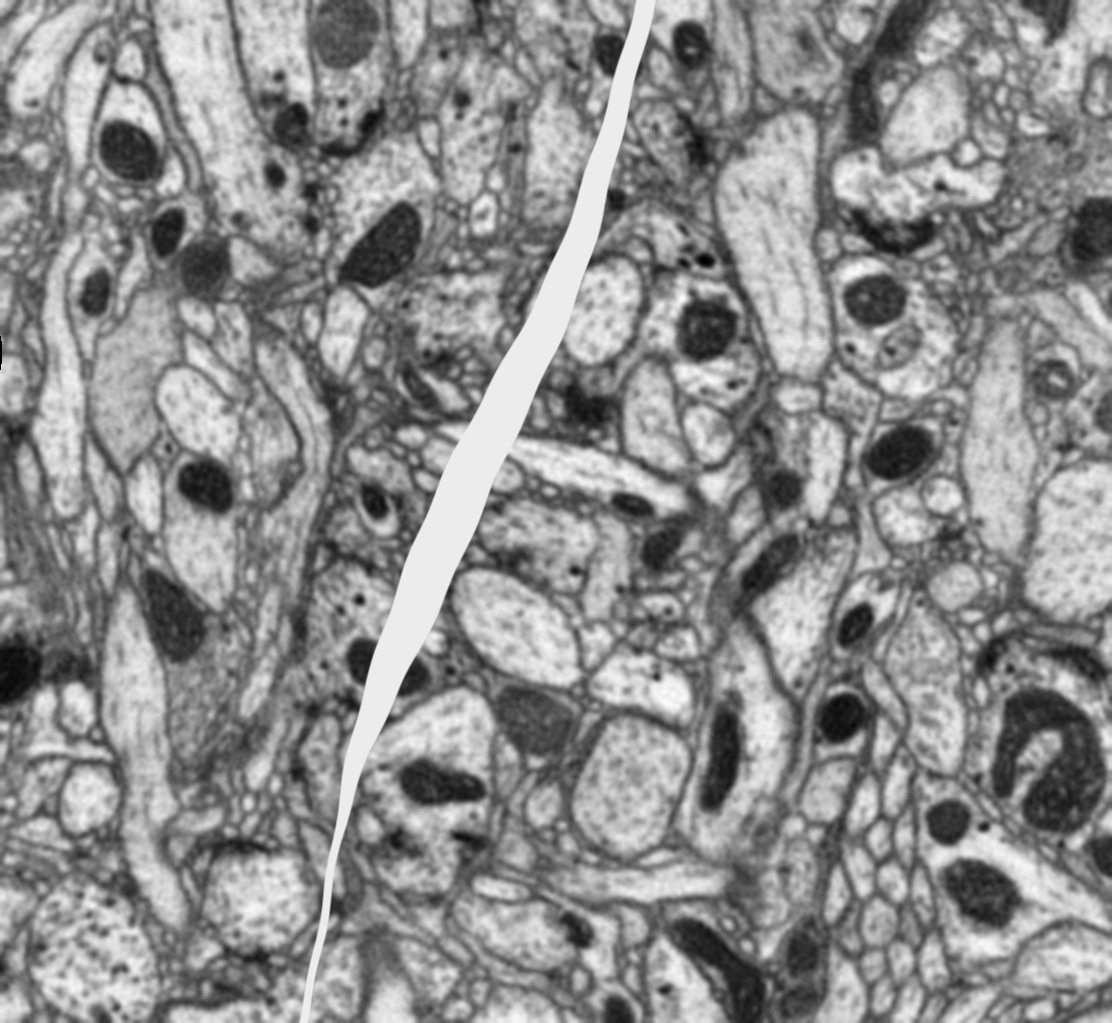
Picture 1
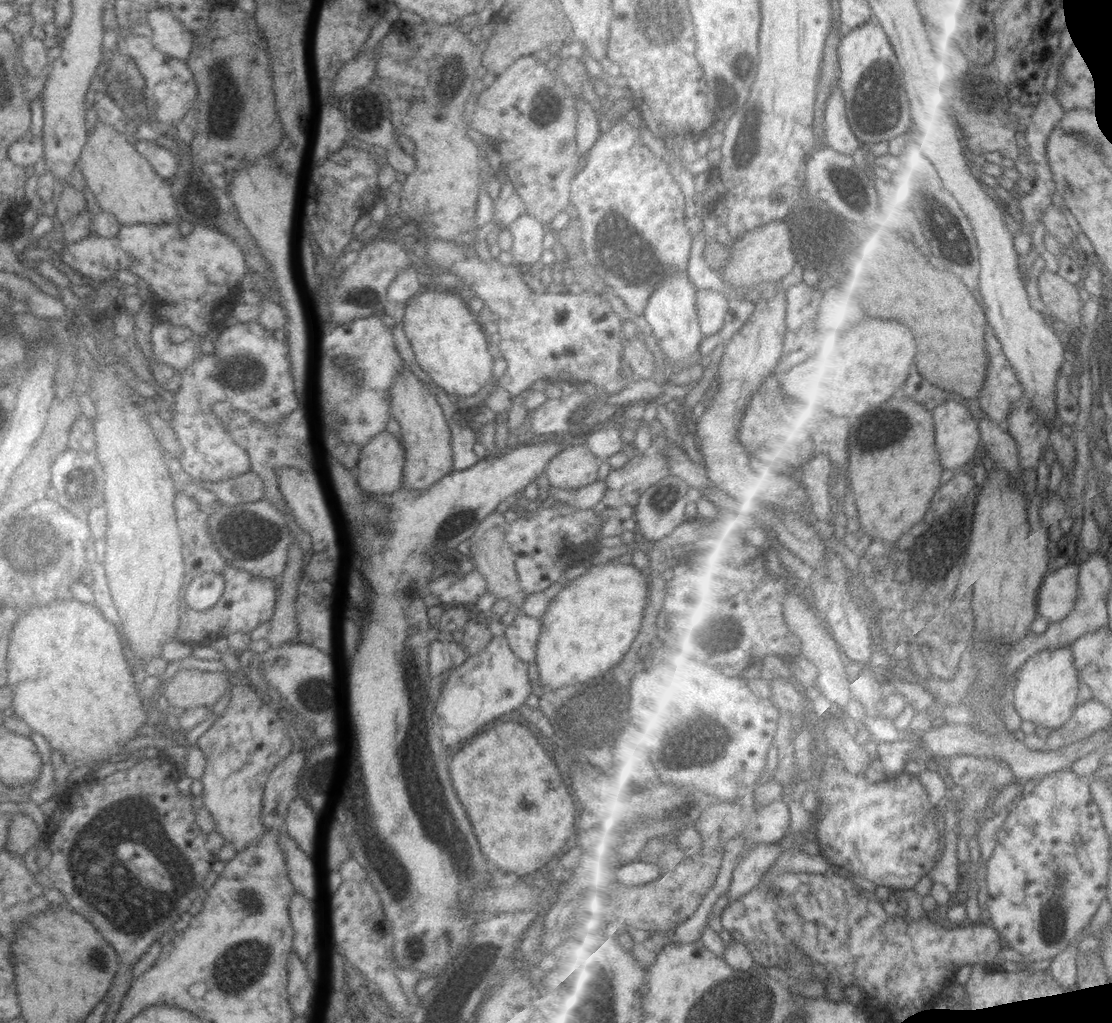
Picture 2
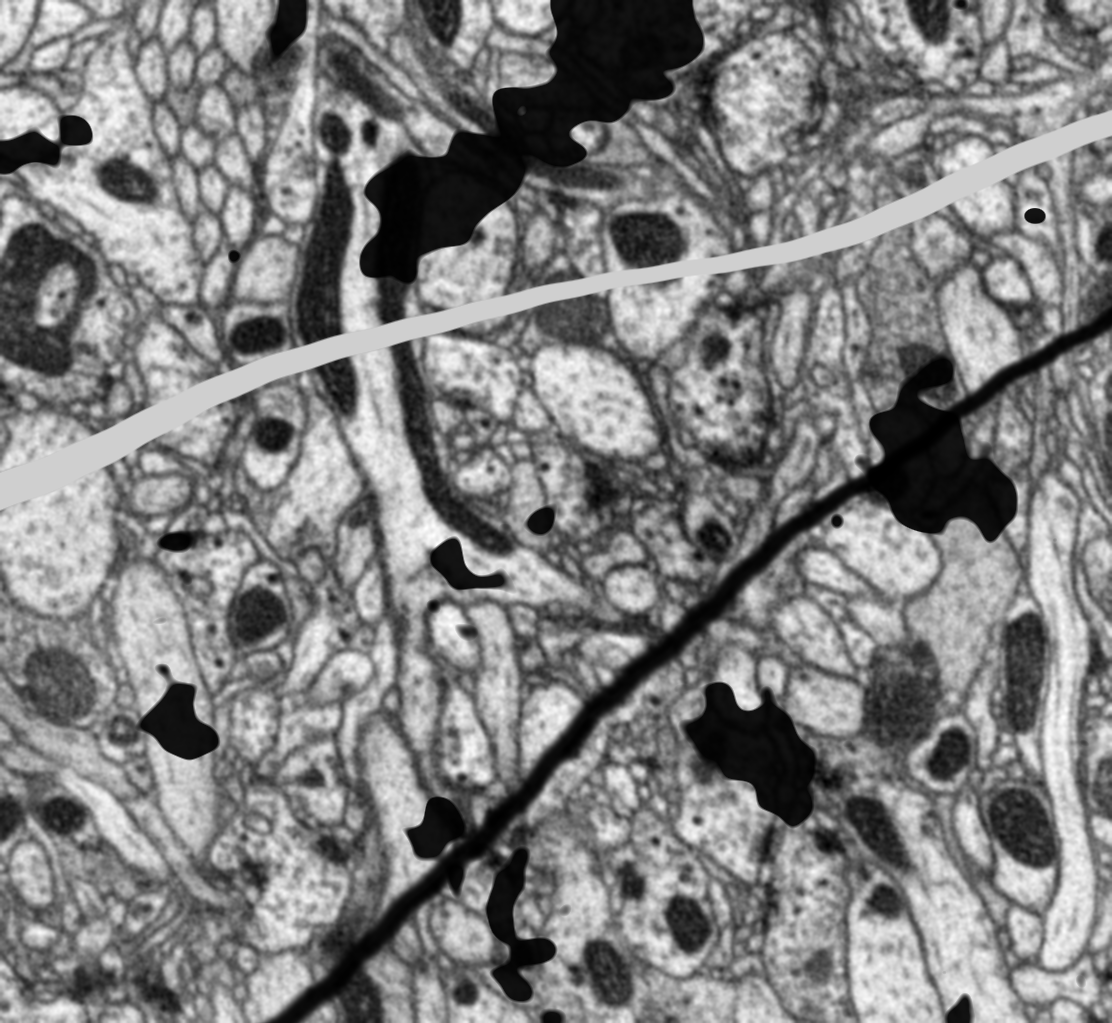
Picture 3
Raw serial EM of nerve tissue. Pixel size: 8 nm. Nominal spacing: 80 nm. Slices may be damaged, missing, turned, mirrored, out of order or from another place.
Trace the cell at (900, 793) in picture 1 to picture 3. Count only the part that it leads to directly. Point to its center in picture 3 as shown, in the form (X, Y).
(208, 235)

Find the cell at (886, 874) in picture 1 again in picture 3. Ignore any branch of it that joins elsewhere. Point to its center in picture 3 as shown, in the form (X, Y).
(198, 147)

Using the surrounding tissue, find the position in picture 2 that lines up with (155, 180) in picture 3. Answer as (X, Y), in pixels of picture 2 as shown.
(276, 953)

